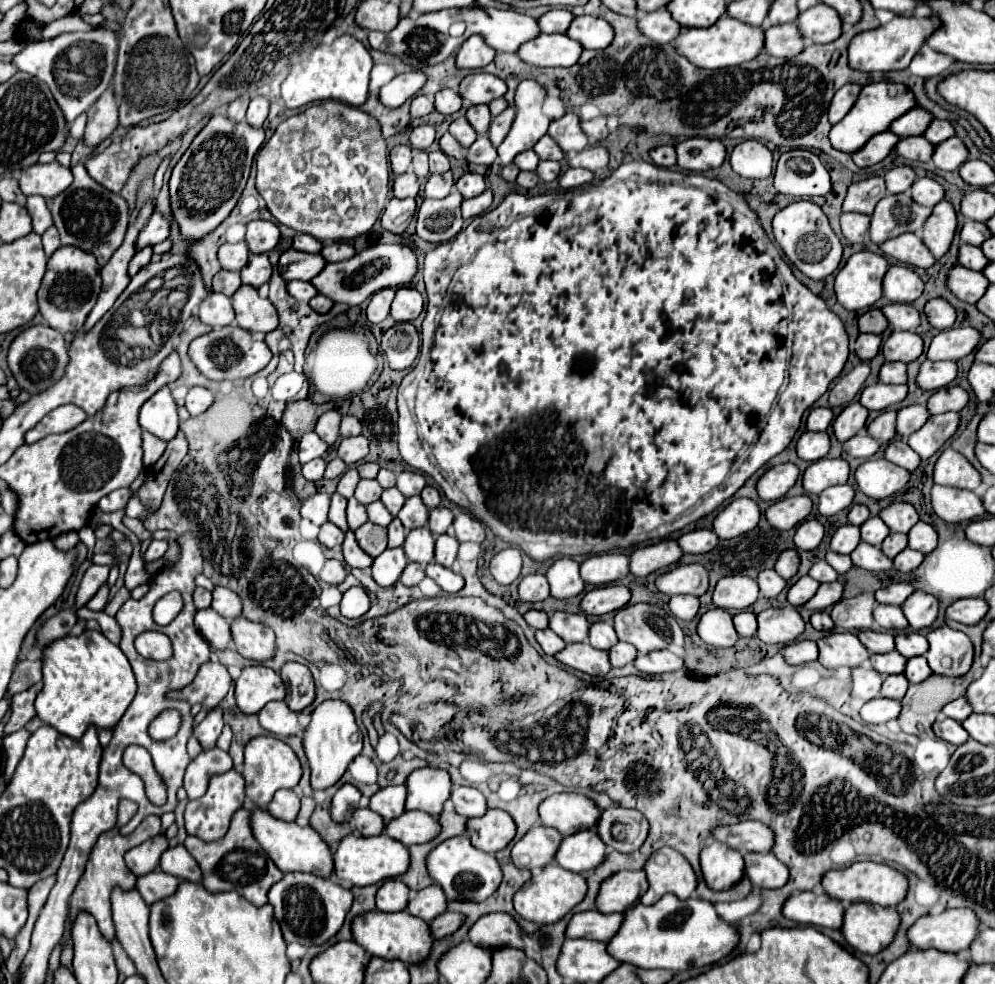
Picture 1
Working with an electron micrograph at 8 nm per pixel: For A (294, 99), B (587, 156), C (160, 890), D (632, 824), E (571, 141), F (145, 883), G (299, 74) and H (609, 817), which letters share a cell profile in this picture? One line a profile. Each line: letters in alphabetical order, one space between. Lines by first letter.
A G
B
C F
D H
E

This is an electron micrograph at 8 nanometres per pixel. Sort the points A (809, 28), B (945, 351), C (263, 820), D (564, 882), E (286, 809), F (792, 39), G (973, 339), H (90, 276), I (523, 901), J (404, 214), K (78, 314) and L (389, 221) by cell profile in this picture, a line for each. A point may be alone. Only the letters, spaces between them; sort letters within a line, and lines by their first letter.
A
B G
C
D I
E
F
H K
J L

